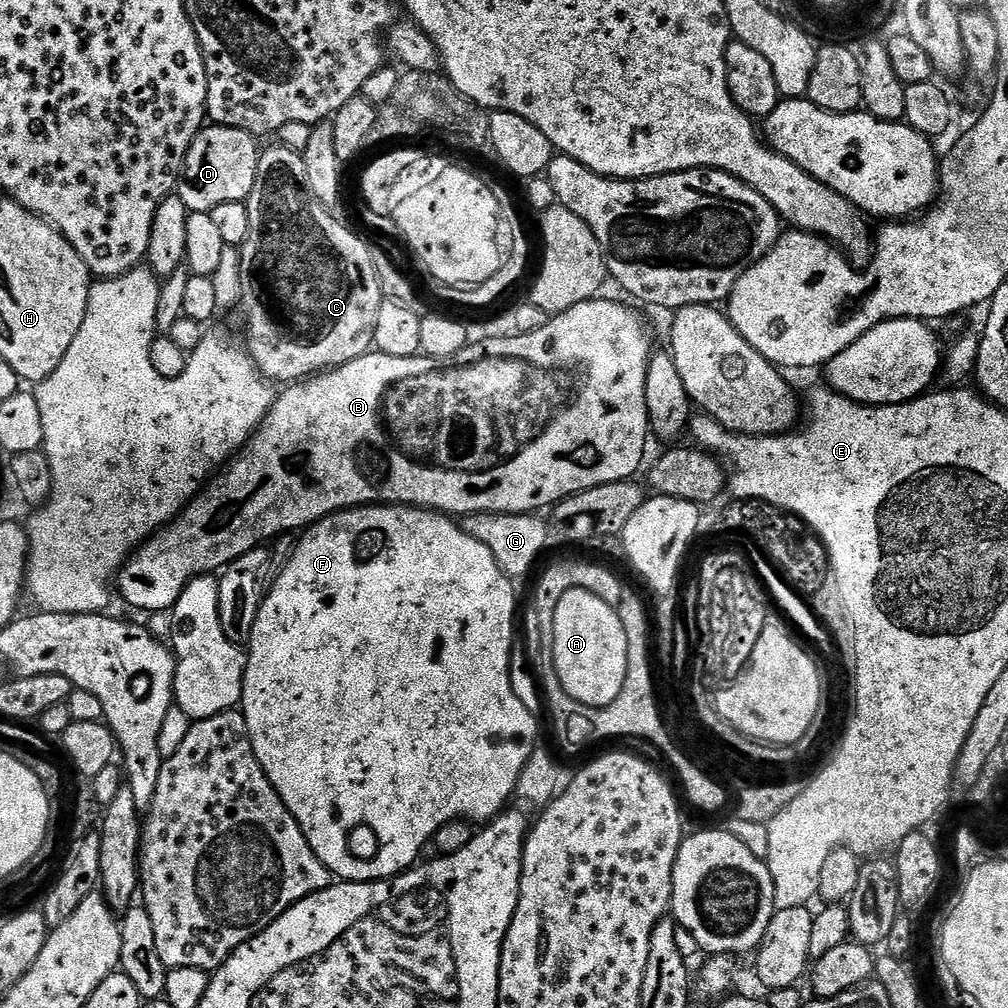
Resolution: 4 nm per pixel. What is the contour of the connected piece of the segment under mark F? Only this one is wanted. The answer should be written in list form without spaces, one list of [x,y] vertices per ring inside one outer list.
[[[361,506],[358,508],[346,508],[342,512],[335,512],[324,520],[319,520],[311,525],[303,533],[304,536],[296,544],[288,565],[280,572],[280,577],[272,584],[272,589],[263,593],[260,609],[254,622],[252,637],[246,645],[246,659],[244,662],[244,681],[242,682],[242,698],[238,705],[239,711],[244,713],[244,721],[248,727],[248,737],[254,746],[254,754],[274,790],[282,798],[286,810],[294,814],[302,834],[306,834],[306,842],[310,842],[310,850],[318,854],[318,858],[331,870],[333,877],[344,882],[367,884],[373,880],[391,880],[392,877],[407,872],[421,859],[420,851],[431,841],[432,836],[442,826],[446,826],[452,820],[461,819],[465,822],[487,822],[496,819],[501,812],[509,807],[508,799],[516,796],[518,778],[526,766],[526,762],[537,751],[536,744],[536,720],[532,712],[520,701],[516,688],[512,685],[512,635],[518,632],[518,608],[516,612],[516,588],[513,577],[508,576],[500,569],[494,554],[478,542],[478,538],[470,538],[463,527],[451,515],[443,512],[434,512],[427,508],[413,508],[411,506]]]

